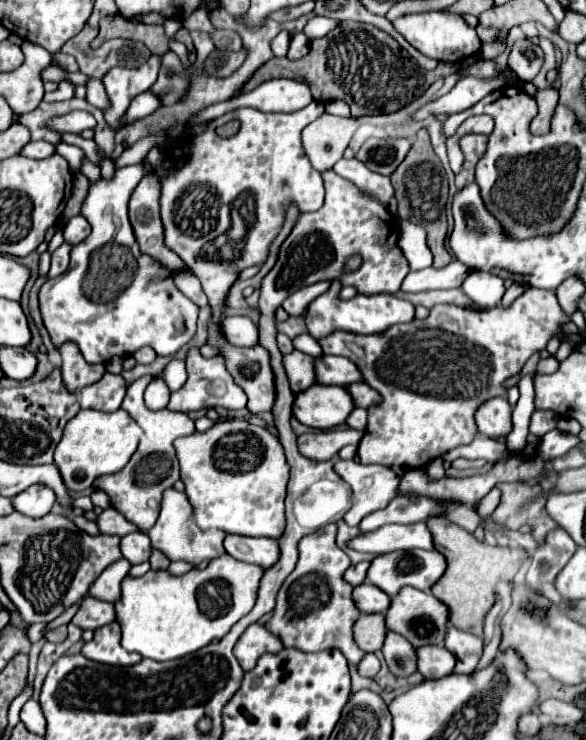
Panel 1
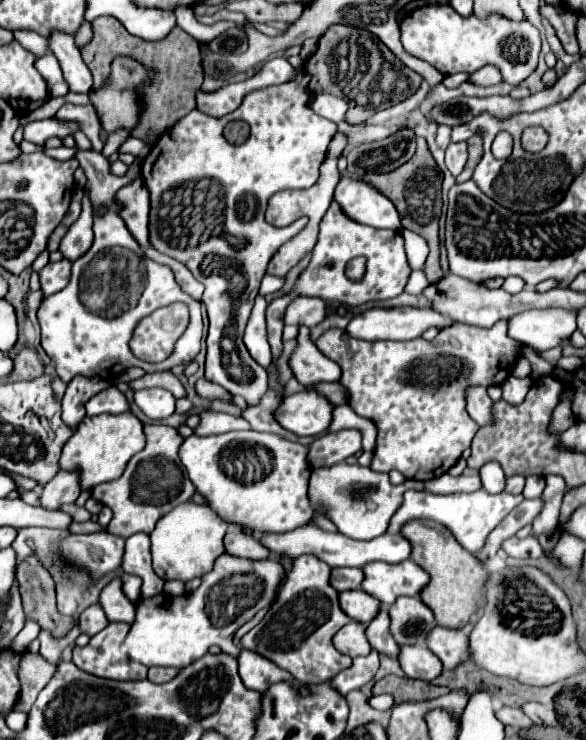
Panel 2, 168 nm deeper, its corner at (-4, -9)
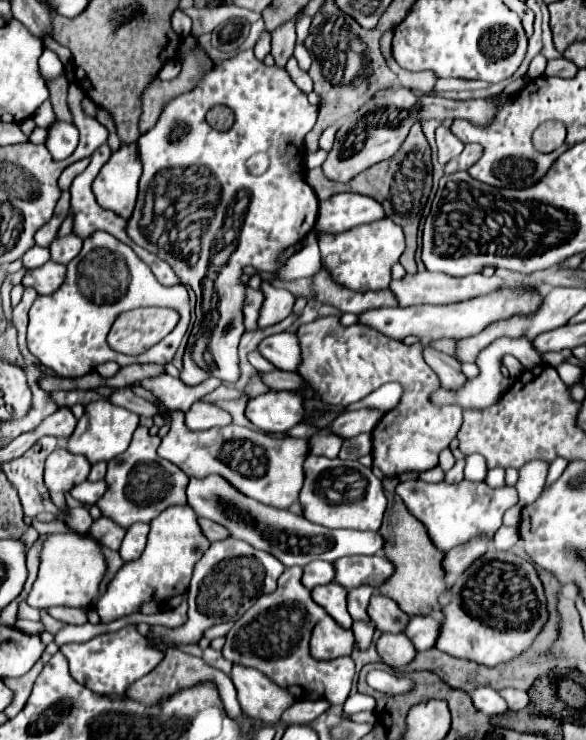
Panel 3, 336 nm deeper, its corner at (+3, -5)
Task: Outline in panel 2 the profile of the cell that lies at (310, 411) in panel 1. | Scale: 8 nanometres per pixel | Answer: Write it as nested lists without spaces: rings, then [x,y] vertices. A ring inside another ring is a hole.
[[[306,389],[302,393],[284,397],[274,415],[284,429],[296,435],[320,435],[328,431],[332,423],[332,411],[334,405],[324,399],[324,395]]]

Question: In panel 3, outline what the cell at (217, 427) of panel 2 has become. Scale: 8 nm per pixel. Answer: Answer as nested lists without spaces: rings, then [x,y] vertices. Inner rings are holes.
[[[197,401],[189,413],[185,413],[185,425],[191,431],[203,431],[211,427],[223,427],[231,423],[231,415],[221,407],[205,401]]]

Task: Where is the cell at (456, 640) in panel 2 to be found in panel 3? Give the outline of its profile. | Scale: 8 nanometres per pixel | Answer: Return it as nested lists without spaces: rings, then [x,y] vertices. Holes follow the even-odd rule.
[[[413,615],[409,617],[409,623],[405,627],[405,635],[411,639],[417,651],[425,651],[429,647],[435,647],[437,641],[437,627],[439,621],[425,615]]]

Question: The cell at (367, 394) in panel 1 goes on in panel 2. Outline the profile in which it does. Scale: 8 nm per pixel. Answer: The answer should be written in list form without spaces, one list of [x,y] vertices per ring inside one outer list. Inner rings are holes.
[[[320,383],[320,387],[316,387],[316,391],[322,393],[326,399],[330,399],[334,405],[348,403],[348,393],[340,383]]]

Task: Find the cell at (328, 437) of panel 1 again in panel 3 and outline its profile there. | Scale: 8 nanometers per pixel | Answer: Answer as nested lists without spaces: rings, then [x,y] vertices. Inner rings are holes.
[[[361,407],[361,409],[351,409],[341,413],[331,425],[329,431],[351,439],[359,433],[371,433],[375,429],[375,425],[381,421],[381,417],[385,415],[383,409],[375,409],[375,407]]]

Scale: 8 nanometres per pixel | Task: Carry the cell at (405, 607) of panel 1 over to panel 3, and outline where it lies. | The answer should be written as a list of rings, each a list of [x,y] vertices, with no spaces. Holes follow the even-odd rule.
[[[377,593],[369,601],[367,613],[375,627],[383,633],[401,633],[405,629],[405,623],[409,621],[409,615],[403,613],[397,603],[391,603],[389,597],[381,597]]]

